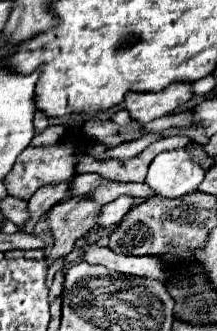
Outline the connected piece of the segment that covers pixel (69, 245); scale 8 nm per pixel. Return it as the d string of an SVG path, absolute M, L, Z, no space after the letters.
M87 195L69 197L65 203L57 203L47 215L47 221L55 235L55 245L45 257L45 265L51 267L57 259L63 259L71 253L75 243L95 227L99 211L103 205L95 203Z

